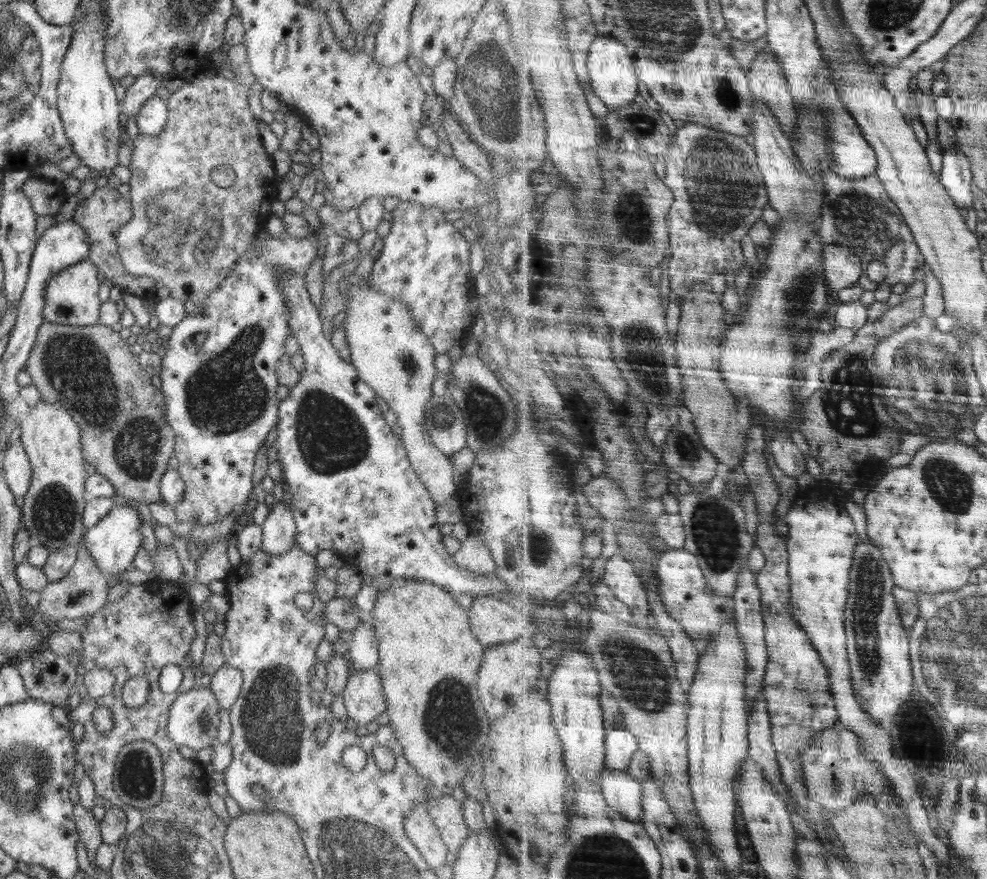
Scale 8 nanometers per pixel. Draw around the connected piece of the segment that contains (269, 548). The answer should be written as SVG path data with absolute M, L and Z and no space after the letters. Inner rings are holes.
M282 502L274 504L261 527L261 549L272 556L290 552L290 548L296 544L296 523L288 506L284 506Z

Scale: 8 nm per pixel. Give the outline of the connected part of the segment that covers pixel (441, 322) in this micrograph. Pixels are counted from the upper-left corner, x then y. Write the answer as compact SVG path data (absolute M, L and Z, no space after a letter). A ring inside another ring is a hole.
M403 200L392 212L390 233L382 239L380 256L375 260L372 272L366 278L372 288L378 288L390 300L406 304L414 326L422 332L436 352L446 354L453 346L463 347L475 318L481 312L481 300L470 274L470 244L458 230L456 223L446 220L446 213L438 207L428 207L414 201Z

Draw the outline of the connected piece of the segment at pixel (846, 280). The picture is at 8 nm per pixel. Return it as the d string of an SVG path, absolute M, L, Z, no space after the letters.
M838 244L826 246L825 266L830 286L835 293L858 283L865 270L861 256Z

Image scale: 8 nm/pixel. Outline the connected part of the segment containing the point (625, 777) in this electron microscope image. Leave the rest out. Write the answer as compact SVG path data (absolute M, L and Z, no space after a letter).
M607 768L601 781L610 808L625 817L642 822L645 814L645 794L642 781L627 771Z

